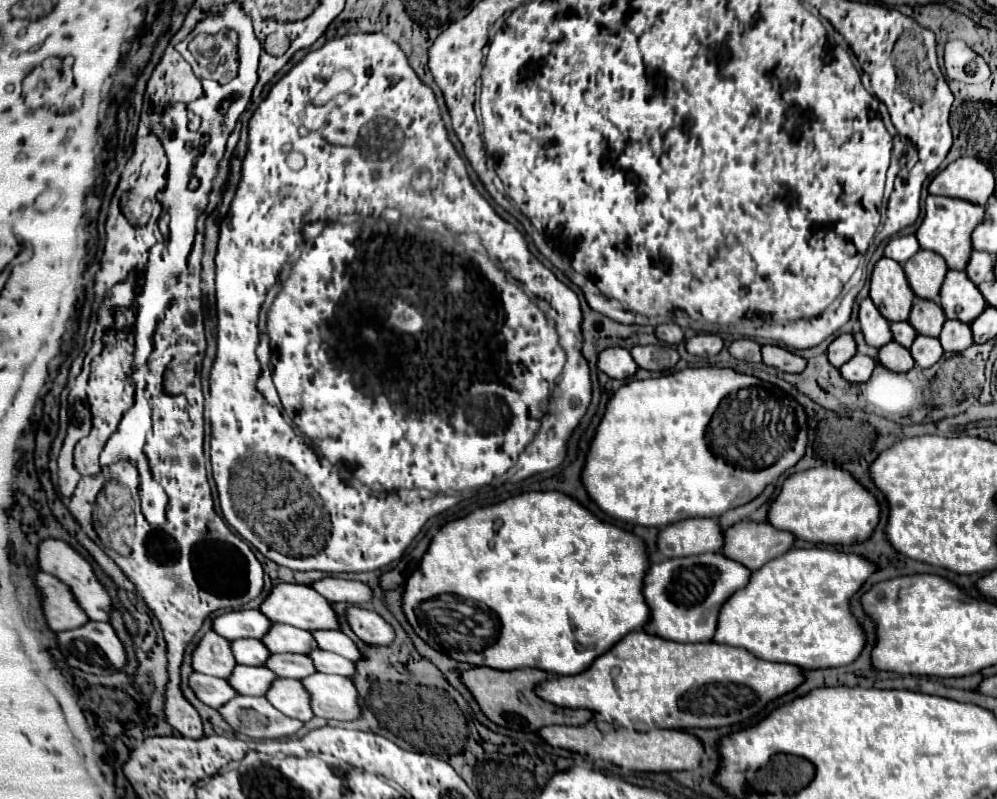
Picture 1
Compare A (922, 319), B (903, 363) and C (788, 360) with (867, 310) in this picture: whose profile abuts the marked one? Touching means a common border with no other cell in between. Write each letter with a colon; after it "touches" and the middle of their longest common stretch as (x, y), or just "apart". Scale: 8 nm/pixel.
A: apart
B: touches (885, 344)
C: apart

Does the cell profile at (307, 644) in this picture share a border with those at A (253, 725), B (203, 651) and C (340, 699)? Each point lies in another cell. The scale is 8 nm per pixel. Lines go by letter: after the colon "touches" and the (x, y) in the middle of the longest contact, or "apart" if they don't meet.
A: apart
B: apart
C: apart

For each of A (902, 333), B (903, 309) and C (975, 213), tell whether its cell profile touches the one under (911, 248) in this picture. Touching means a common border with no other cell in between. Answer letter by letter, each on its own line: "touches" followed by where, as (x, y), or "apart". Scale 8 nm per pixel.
A: apart
B: touches (893, 260)
C: touches (917, 240)

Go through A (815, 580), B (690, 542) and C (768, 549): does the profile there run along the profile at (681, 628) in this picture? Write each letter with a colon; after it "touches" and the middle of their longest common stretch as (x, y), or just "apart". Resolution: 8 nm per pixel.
A: touches (727, 600)
B: touches (691, 554)
C: touches (736, 561)

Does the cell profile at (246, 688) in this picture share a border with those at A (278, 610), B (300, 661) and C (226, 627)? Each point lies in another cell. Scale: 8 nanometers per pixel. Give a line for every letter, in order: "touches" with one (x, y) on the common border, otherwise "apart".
A: apart
B: touches (271, 670)
C: apart

